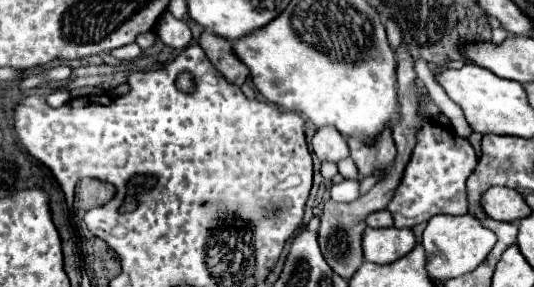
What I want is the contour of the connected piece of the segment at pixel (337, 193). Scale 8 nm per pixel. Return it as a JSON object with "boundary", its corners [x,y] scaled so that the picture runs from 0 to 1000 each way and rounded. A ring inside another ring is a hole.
{"boundary":[[[648,624],[640,638],[622,645],[618,679],[625,700],[663,700],[674,679],[674,624]]]}

